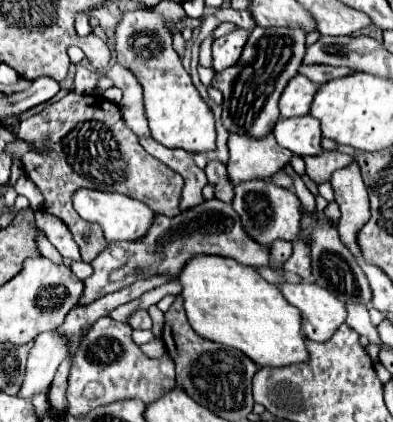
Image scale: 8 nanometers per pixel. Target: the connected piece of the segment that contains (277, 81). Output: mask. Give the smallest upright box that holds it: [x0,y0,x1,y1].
[212,27,304,137]

